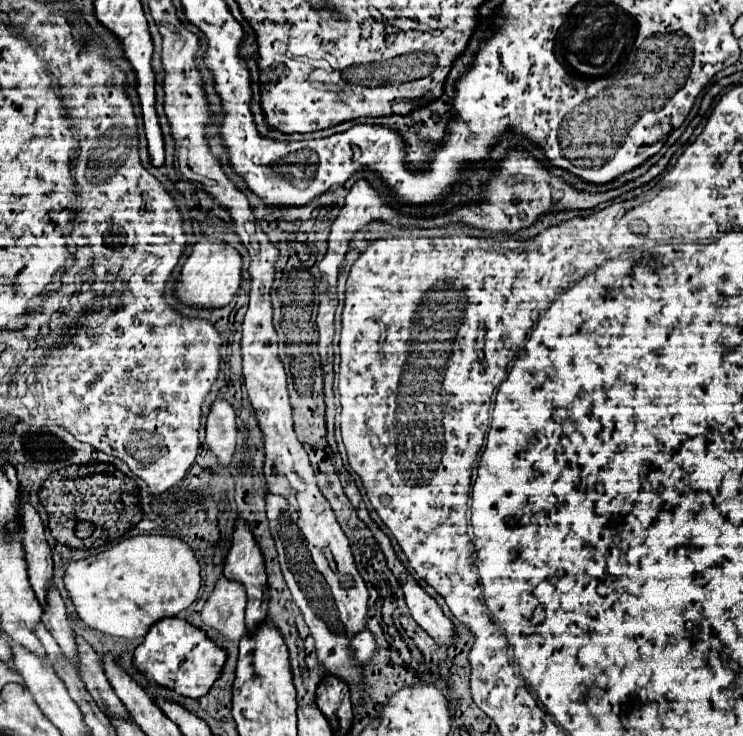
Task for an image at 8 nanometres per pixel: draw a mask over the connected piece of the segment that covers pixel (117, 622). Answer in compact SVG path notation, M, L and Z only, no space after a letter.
M137 535L103 553L73 561L65 571L65 587L77 615L91 629L137 639L145 637L151 625L175 617L197 599L199 571L199 561L185 541L169 535Z

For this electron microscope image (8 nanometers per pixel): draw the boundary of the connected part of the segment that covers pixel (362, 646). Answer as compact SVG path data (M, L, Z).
M361 629L349 643L351 651L353 651L353 659L355 661L369 661L375 653L375 639L367 629Z

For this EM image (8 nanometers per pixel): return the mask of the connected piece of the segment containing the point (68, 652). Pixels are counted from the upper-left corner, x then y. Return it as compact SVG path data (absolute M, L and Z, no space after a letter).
M53 585L47 589L41 621L47 627L47 631L53 635L57 645L63 649L63 655L77 665L75 639L73 639L75 633L73 633L73 629L69 625L69 619L67 619L67 613L65 613L65 603L63 603L57 587L53 587Z

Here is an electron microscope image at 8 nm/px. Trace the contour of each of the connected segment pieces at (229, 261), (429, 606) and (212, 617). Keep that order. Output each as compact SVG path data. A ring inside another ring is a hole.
M197 243L181 269L175 295L181 303L197 309L219 309L231 303L241 283L241 255L227 243Z
M413 579L403 583L403 591L405 591L405 601L413 619L427 631L427 635L439 645L445 645L445 647L453 645L455 625L451 619L443 615L437 601L429 597Z
M221 577L203 605L201 611L203 623L215 627L227 639L239 641L247 633L245 603L247 603L245 587L239 581Z

